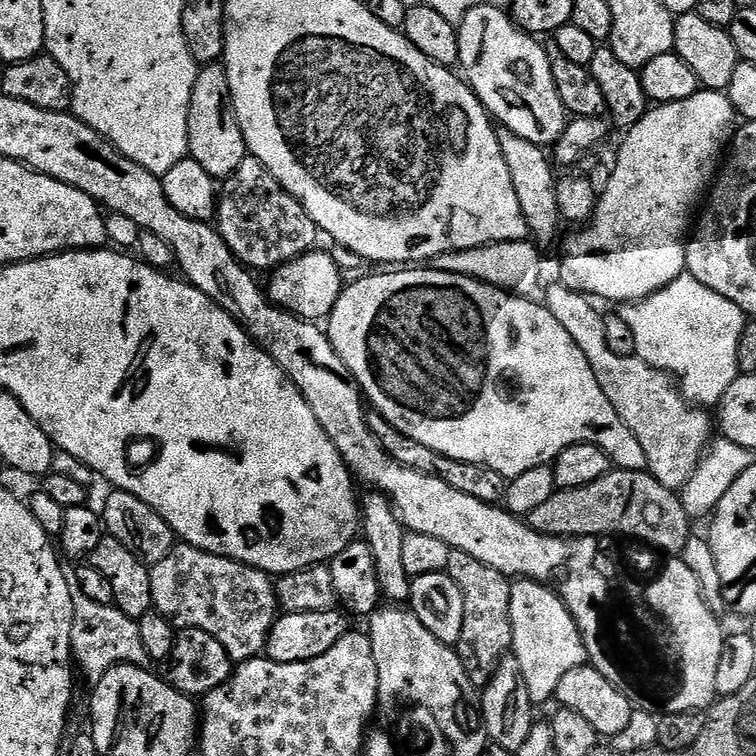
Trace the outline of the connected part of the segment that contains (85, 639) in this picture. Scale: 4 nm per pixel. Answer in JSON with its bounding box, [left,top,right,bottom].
[72,587,153,682]

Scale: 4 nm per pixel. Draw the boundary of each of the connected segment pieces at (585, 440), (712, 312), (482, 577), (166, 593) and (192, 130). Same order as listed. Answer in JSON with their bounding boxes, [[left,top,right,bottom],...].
[[326,266,647,478],[618,274,746,410],[446,550,513,686],[150,542,278,662],[188,63,250,182]]

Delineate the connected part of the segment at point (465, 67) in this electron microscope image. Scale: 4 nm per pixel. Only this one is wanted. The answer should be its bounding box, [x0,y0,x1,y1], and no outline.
[458,4,566,145]

